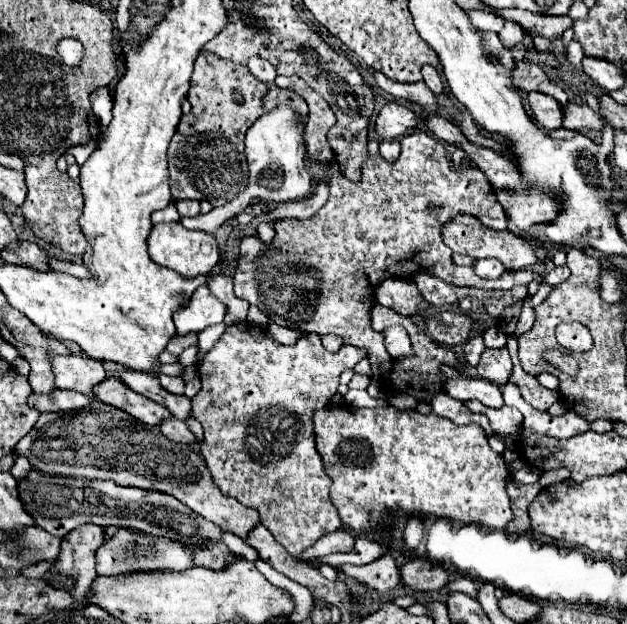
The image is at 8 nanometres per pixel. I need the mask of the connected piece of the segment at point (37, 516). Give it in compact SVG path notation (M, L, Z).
M31 470L17 484L19 498L25 512L29 512L37 526L51 532L53 536L65 536L85 522L93 522L101 528L107 526L127 526L153 536L165 536L185 544L201 544L211 538L219 538L221 530L209 524L203 516L189 512L185 504L177 502L169 494L141 490L141 488L123 488L113 482L103 480L81 480L65 476L49 476L37 470Z

